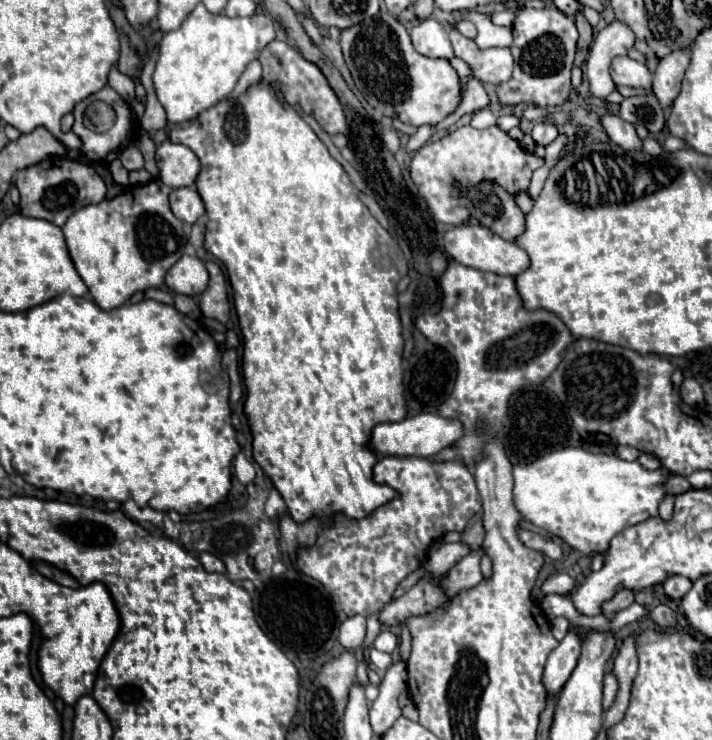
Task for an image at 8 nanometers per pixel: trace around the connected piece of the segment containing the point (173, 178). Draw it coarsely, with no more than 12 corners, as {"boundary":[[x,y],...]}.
{"boundary":[[158,146],[160,180],[170,188],[192,186],[200,160],[188,146]]}

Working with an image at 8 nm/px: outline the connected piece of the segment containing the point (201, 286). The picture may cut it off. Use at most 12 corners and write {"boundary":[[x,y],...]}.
{"boundary":[[184,254],[166,274],[176,294],[196,296],[208,286],[198,256]]}

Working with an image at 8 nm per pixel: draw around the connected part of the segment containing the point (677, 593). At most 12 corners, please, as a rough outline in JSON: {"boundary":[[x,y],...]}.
{"boundary":[[672,576],[664,582],[664,592],[680,600],[692,588],[692,580]]}

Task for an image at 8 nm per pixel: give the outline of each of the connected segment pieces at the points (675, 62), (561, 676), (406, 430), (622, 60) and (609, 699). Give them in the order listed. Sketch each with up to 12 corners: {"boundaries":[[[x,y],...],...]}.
{"boundaries":[[[690,46],[658,62],[654,94],[662,108],[680,92]],[[564,636],[548,656],[544,686],[556,696],[580,658],[582,636]],[[422,412],[378,424],[372,448],[430,458],[456,444],[462,422]],[[628,58],[612,60],[616,84],[652,88],[650,70]],[[614,672],[604,676],[604,710],[612,706],[618,694]]]}

